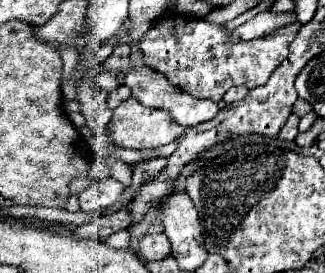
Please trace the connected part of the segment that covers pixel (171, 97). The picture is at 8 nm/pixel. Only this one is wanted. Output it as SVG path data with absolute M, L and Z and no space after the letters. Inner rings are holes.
M132 44L132 62L136 66L136 70L132 70L132 74L126 74L122 80L132 90L132 96L138 98L138 102L144 102L144 106L164 106L164 110L168 110L172 114L172 118L176 122L180 122L182 126L186 126L186 128L188 126L198 126L198 124L214 118L220 112L220 106L216 102L192 98L190 94L186 94L180 88L172 86L168 82L168 78L164 78L162 74L158 74L154 70L148 70L148 66L144 66L140 62L140 50L136 50L136 44Z

